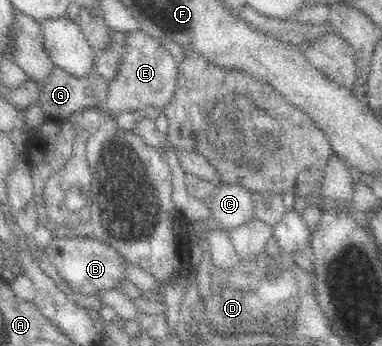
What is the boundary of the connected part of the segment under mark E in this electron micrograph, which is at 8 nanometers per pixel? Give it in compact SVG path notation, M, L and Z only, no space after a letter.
M140 28L135 31L128 31L122 37L124 38L124 53L119 56L114 78L107 84L108 96L104 107L114 116L118 116L123 112L132 112L136 109L146 109L148 107L157 108L158 112L164 111L164 108L168 107L176 97L176 88L178 88L178 63L176 59L158 39L146 34Z

